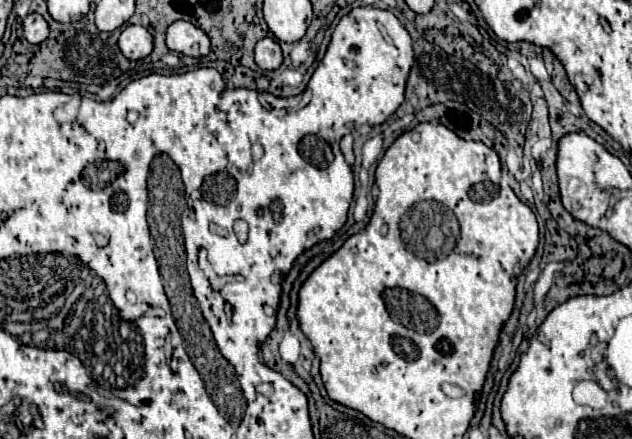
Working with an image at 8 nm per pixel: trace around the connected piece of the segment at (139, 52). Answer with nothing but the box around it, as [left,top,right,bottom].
[118,24,152,60]

